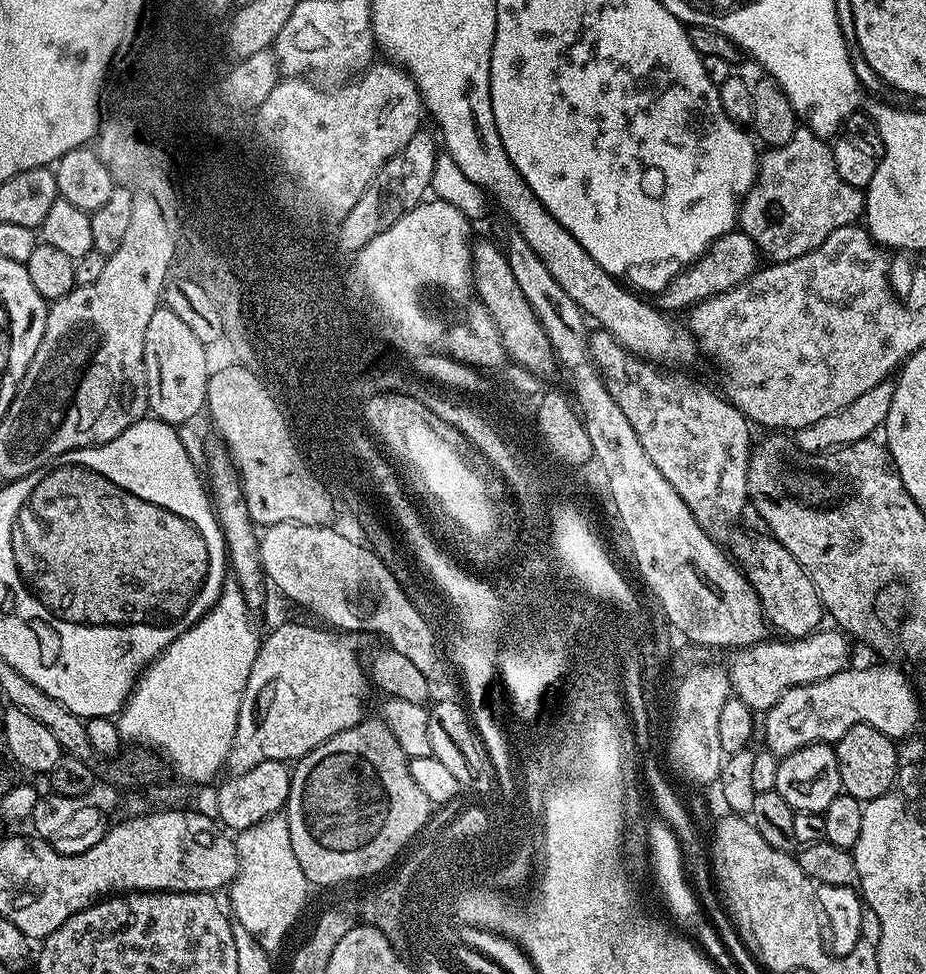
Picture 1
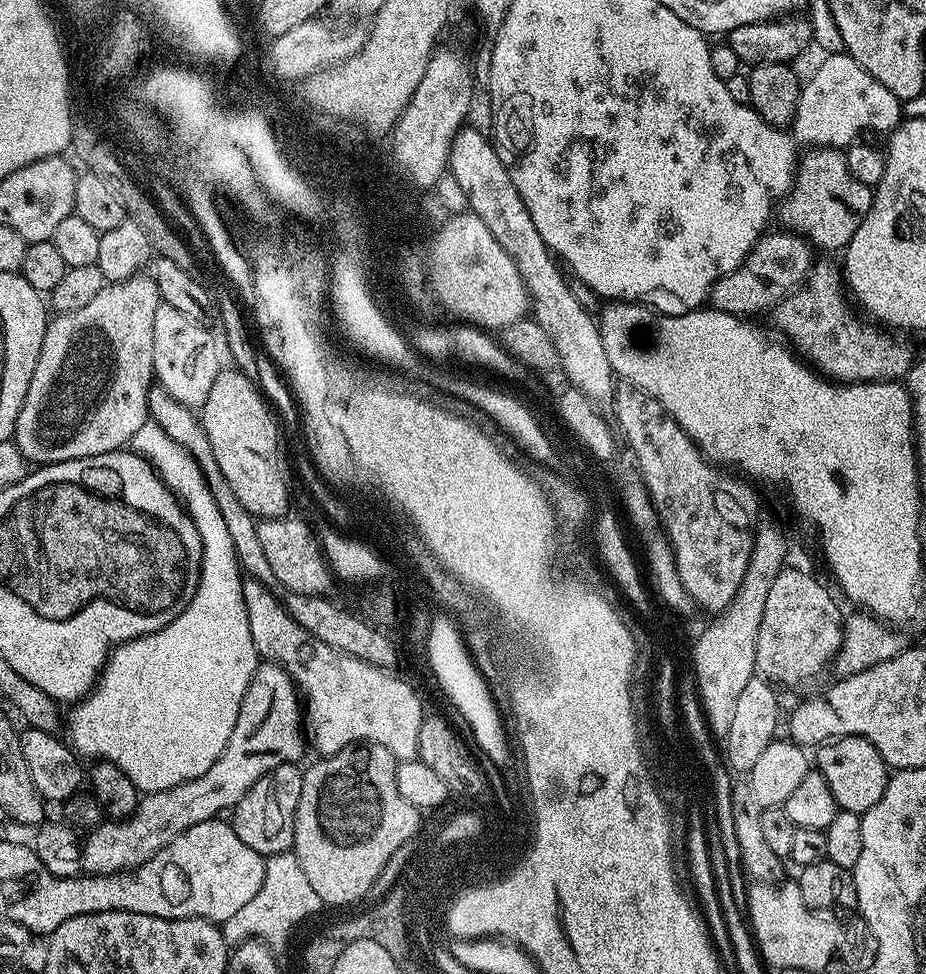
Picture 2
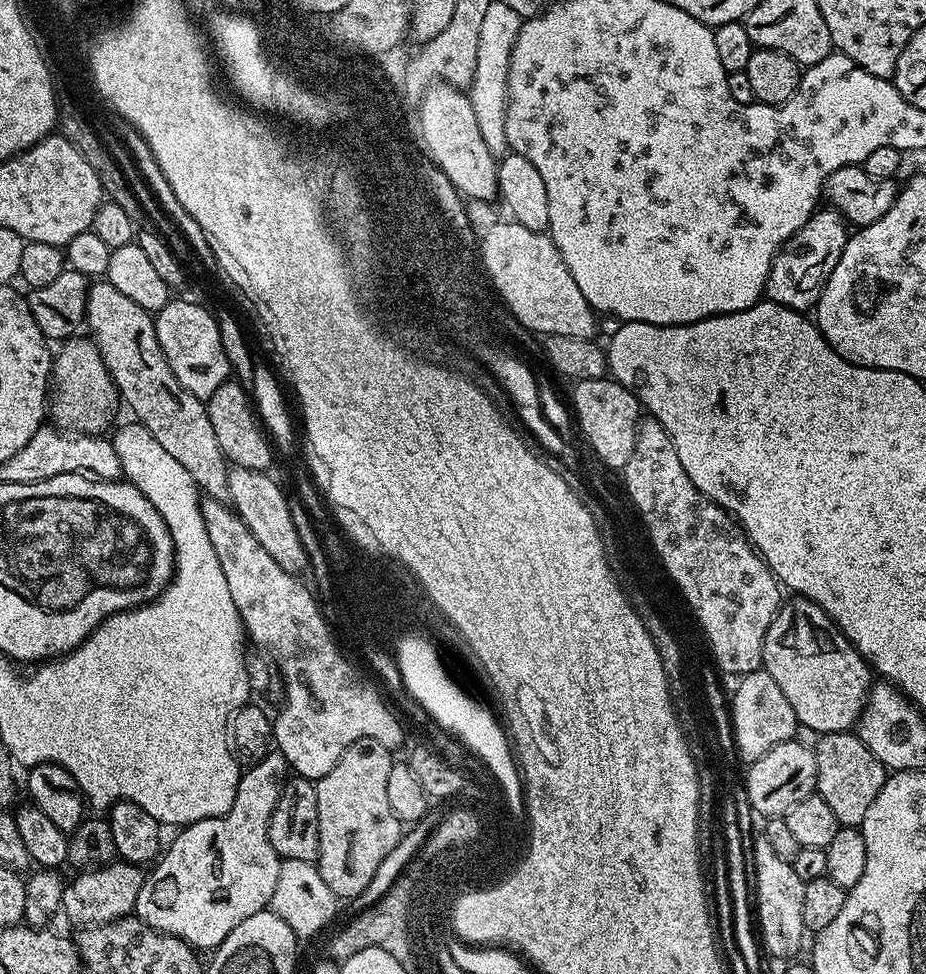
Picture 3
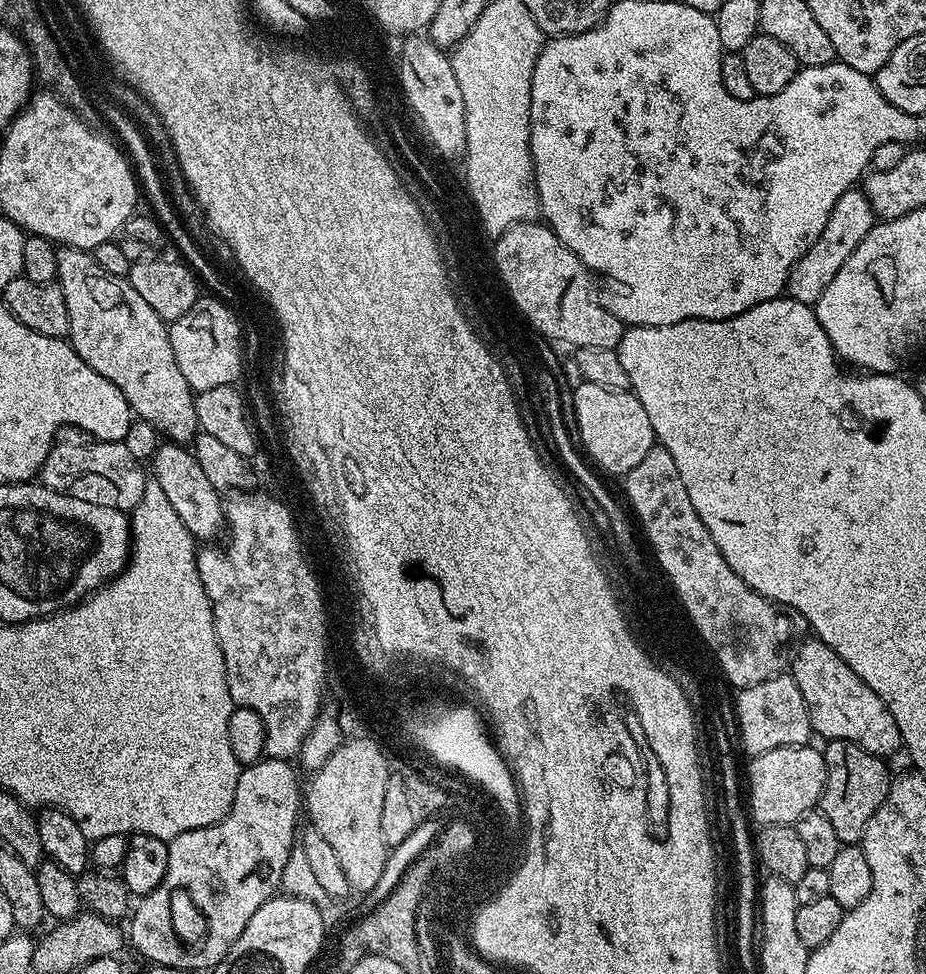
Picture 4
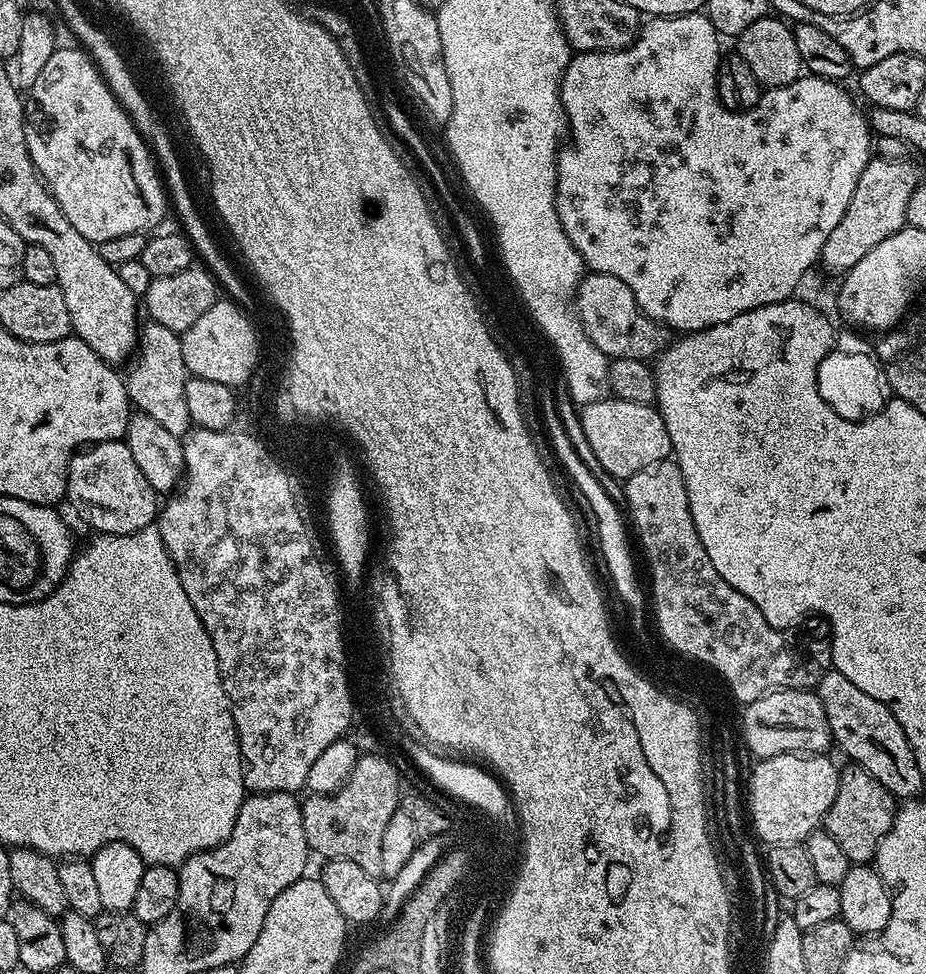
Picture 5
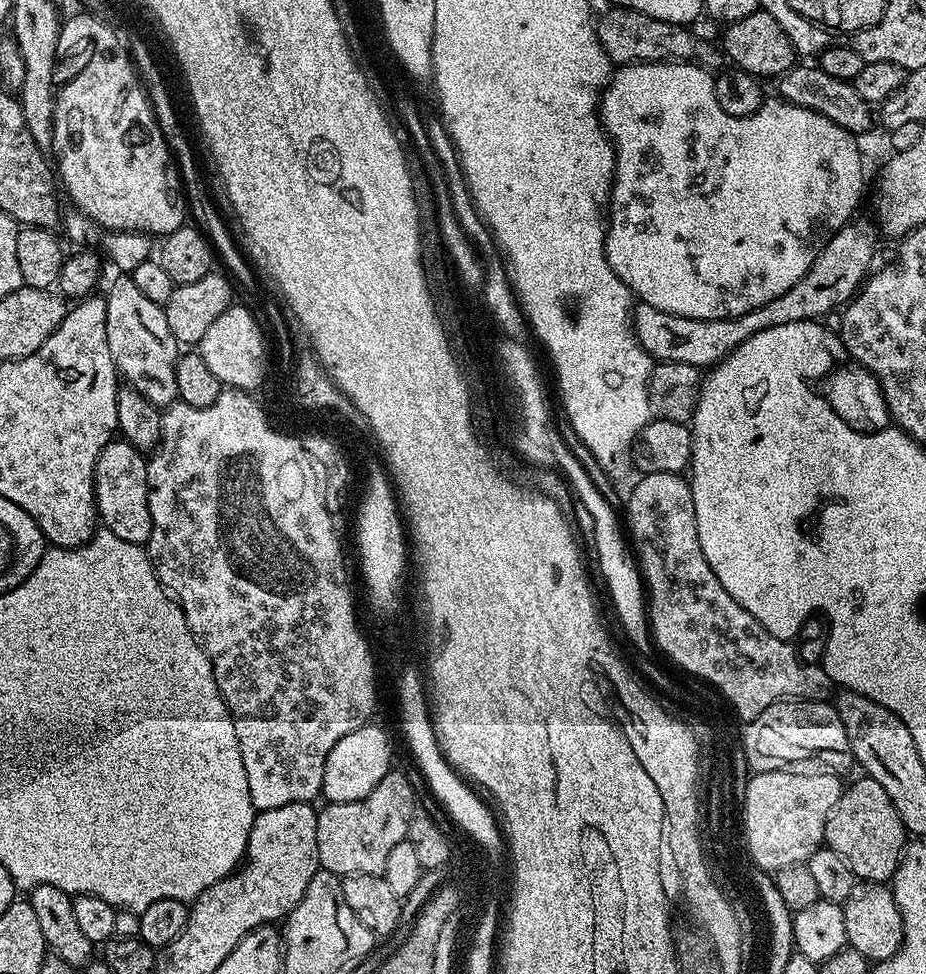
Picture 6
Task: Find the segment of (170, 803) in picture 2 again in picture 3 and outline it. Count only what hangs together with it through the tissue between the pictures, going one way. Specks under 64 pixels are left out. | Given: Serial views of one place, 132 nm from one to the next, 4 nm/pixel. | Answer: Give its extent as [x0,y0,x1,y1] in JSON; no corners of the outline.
[61,858,146,926]

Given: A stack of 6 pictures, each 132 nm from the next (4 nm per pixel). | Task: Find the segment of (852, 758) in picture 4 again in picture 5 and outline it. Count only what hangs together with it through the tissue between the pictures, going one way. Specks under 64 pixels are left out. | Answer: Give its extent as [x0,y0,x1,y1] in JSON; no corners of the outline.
[822,762,898,865]

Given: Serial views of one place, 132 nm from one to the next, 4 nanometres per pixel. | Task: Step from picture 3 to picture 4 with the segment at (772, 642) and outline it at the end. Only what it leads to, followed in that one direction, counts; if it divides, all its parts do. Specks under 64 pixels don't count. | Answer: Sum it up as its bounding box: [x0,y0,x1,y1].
[790,638,901,758]

